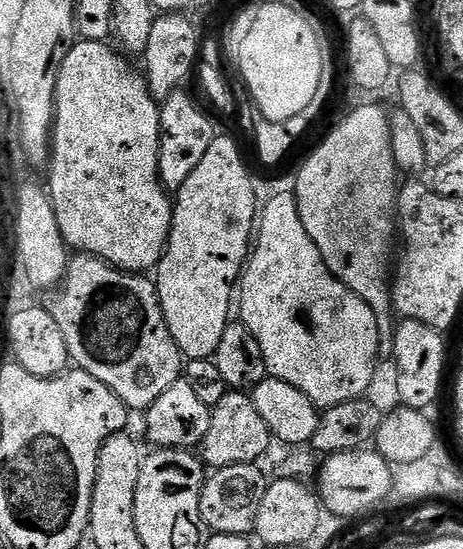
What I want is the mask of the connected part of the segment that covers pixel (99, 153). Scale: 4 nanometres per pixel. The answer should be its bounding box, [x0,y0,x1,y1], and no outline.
[48,41,174,275]

